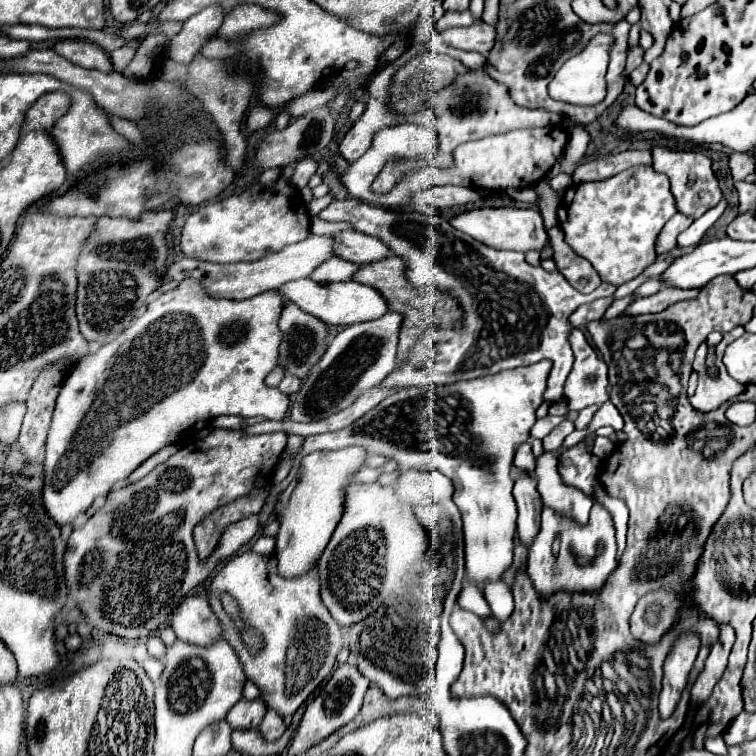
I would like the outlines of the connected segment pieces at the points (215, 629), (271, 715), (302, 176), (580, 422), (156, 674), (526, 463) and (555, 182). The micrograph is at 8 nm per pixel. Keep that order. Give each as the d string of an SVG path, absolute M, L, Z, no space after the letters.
M188 596L172 614L170 628L176 638L196 646L208 646L220 638L220 624L210 610L208 598Z
M268 710L262 720L262 726L258 726L258 730L262 732L262 738L266 742L274 742L284 734L286 726L284 726L284 720L274 710Z
M304 158L302 162L296 162L296 168L294 168L294 174L292 174L292 180L290 182L296 188L302 190L304 186L308 186L308 180L316 172L316 168L318 168L318 164L312 158Z
M594 404L594 406L588 406L588 408L584 408L584 410L580 410L580 412L578 412L578 418L576 418L576 428L586 428L586 426L590 424L592 416L594 416L594 410L598 410L596 404Z
M146 658L142 666L144 666L144 670L146 670L146 674L150 676L152 682L156 682L160 678L162 670L164 670L164 664L160 660L154 660L154 658Z
M528 442L518 446L516 456L514 456L514 466L524 468L528 472L534 472L534 454L532 454L532 446Z
M560 172L560 174L556 174L556 176L550 178L550 186L554 190L564 190L570 184L572 184L572 174L566 174L566 172Z

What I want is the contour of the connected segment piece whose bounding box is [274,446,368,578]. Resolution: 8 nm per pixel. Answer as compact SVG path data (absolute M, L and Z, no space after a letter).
M350 446L342 450L320 450L304 456L300 466L300 482L294 488L288 506L280 518L278 542L274 552L278 560L278 572L284 574L284 578L298 578L306 570L314 568L336 524L340 522L344 510L344 486L362 466L366 456L366 450L362 450L360 446Z

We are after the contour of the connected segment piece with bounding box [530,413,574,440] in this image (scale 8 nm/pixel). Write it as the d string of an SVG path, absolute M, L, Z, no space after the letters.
M569 413L567 416L546 416L546 418L538 420L538 422L532 426L532 430L530 430L530 438L532 438L532 440L534 440L534 438L540 438L540 440L542 440L552 428L556 428L560 422L569 417L574 418L572 413Z

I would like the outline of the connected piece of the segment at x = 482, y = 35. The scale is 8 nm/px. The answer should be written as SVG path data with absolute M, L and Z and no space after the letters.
M474 22L468 28L448 28L442 34L442 40L458 50L474 50L486 54L494 46L496 32L486 22Z

